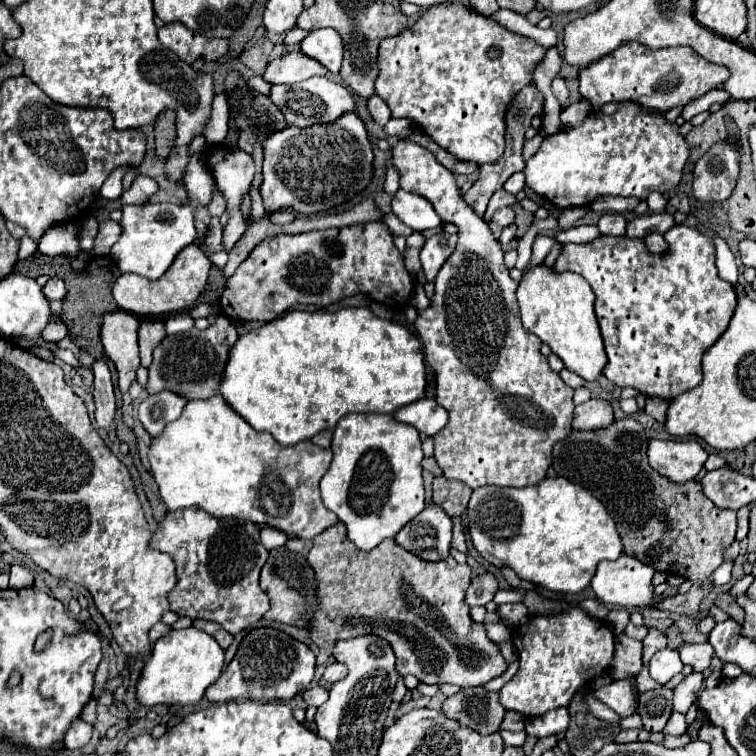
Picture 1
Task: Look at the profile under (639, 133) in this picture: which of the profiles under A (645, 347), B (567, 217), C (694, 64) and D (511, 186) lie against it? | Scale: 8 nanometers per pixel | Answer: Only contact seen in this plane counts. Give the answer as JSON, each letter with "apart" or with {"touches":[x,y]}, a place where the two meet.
{"A":"apart","B":{"touches":[576,206]},"C":{"touches":[632,101]},"D":{"touches":[524,177]}}

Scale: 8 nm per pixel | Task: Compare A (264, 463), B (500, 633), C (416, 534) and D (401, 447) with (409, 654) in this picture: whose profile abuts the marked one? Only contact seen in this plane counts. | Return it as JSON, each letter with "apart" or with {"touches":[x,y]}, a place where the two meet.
{"A":{"touches":[324,529]},"B":{"touches":[488,636]},"C":{"touches":[417,555]},"D":{"touches":[355,545]}}

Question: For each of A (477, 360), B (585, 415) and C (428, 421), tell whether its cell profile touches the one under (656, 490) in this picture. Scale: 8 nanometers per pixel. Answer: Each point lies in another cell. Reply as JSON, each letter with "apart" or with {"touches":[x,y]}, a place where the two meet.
{"A":{"touches":[556,444]},"B":{"touches":[594,429]},"C":"apart"}

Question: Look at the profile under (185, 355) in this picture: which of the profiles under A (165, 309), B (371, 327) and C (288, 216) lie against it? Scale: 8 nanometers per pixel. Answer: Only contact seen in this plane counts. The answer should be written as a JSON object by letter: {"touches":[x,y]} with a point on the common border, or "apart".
{"A":"apart","B":{"touches":[226,364]},"C":"apart"}

